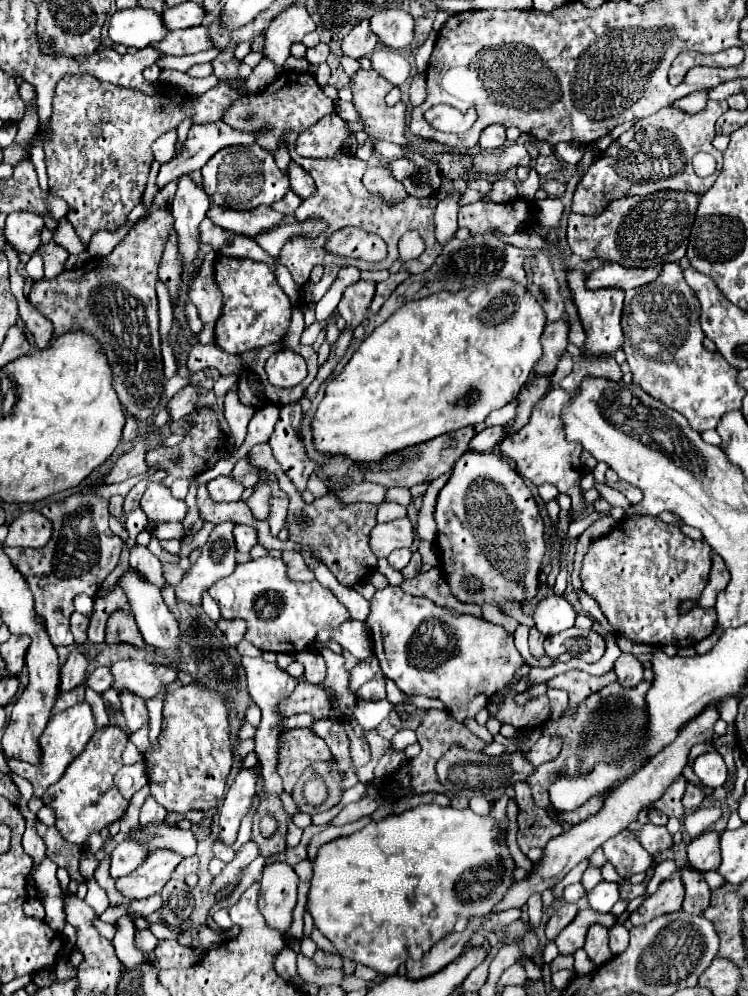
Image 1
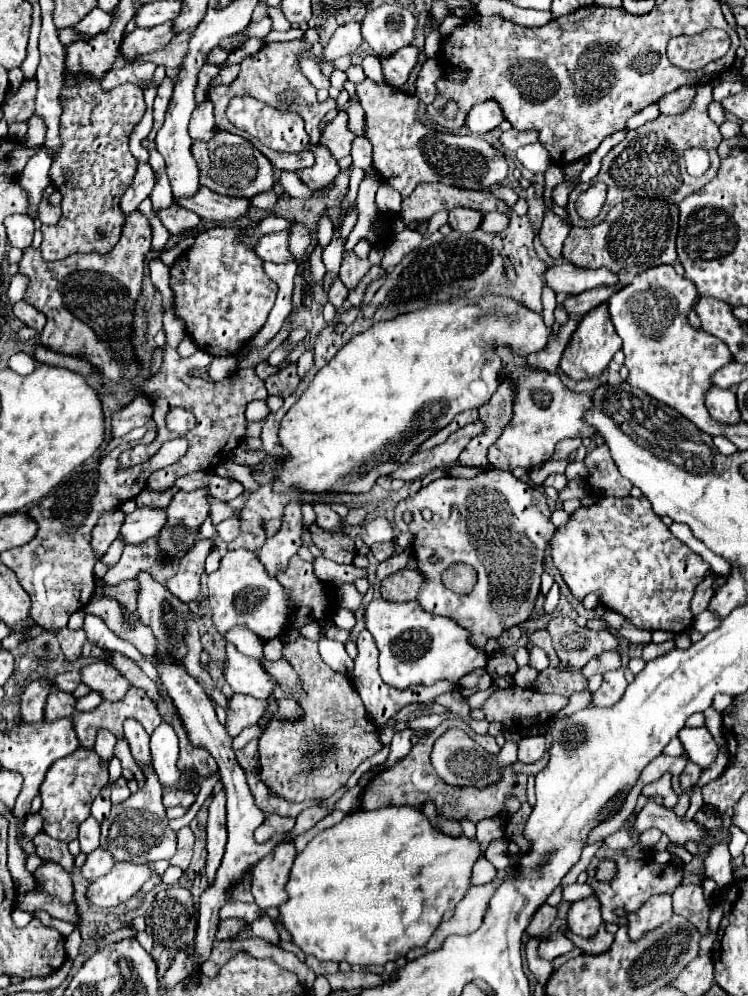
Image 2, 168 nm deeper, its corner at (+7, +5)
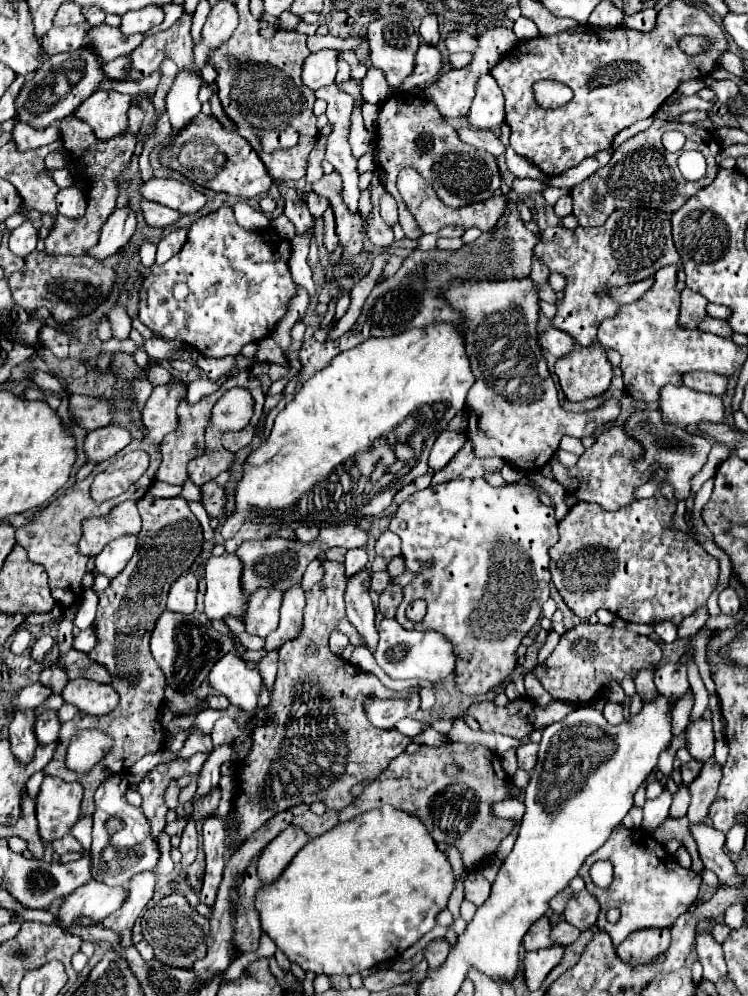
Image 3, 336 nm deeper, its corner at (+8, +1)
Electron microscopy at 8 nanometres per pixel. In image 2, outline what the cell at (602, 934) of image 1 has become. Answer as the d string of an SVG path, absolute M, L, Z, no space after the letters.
M587 897L571 903L569 907L569 929L585 939L591 939L601 925L601 907L597 897Z

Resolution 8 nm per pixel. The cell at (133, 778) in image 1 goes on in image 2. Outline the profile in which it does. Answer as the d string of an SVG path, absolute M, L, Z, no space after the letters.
M121 775L115 783L111 783L111 803L119 805L129 797L129 789L127 789L127 779Z

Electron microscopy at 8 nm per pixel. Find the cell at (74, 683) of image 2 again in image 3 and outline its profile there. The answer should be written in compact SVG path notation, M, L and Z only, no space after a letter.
M34 683L28 685L24 689L20 689L14 697L12 697L12 705L16 711L26 711L26 709L36 709L44 699L50 697L50 689L44 689L42 685Z

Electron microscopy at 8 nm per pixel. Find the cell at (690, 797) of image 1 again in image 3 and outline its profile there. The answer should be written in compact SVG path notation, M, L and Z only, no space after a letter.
M690 759L688 763L684 763L684 765L682 765L682 781L684 781L684 785L692 783L692 781L698 777L700 769L702 769L702 761Z

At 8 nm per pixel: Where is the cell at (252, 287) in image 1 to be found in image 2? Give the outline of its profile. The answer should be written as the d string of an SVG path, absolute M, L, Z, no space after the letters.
M223 227L199 233L193 249L171 267L177 317L185 321L185 329L199 349L213 357L221 357L223 351L229 355L241 351L267 323L277 297L277 285L265 275L261 259L235 243L235 235L235 229Z

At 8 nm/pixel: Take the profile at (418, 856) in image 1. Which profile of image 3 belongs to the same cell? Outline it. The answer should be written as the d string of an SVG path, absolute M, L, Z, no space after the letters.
M384 805L380 809L368 811L360 817L354 817L348 823L338 823L336 827L332 827L330 831L326 831L320 837L312 837L292 859L292 863L284 869L284 873L272 881L270 885L262 885L256 893L256 911L260 915L260 929L264 933L268 933L268 937L272 937L272 941L276 943L278 949L284 951L284 955L290 959L290 963L298 963L304 971L312 971L312 973L326 973L326 975L352 975L354 967L358 973L372 969L374 965L388 961L388 959L396 959L400 957L400 953L404 953L408 947L412 947L422 935L426 935L430 929L436 927L436 915L446 907L448 897L454 889L454 873L452 873L452 865L448 861L448 857L436 847L436 843L432 841L430 833L426 831L426 827L422 825L420 819L394 809L392 805Z

